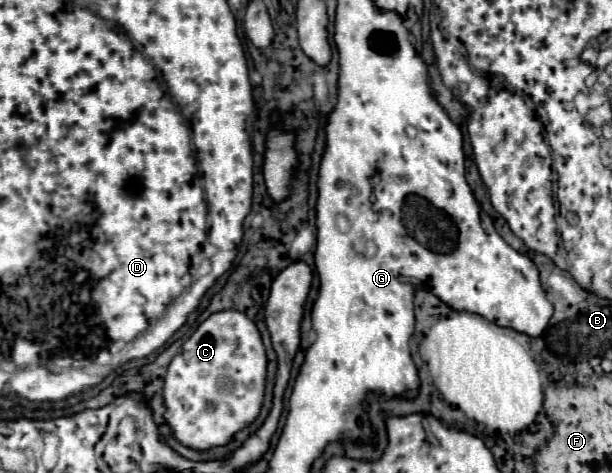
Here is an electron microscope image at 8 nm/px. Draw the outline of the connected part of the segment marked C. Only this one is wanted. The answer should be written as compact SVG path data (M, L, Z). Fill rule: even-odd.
M235 309L211 313L183 343L181 353L173 357L169 371L165 375L163 387L163 399L167 405L165 419L173 427L175 437L183 445L195 449L209 449L213 445L227 443L233 437L233 433L241 431L247 423L251 423L259 415L265 391L265 375L267 375L267 355L255 323L247 319L245 313Z

